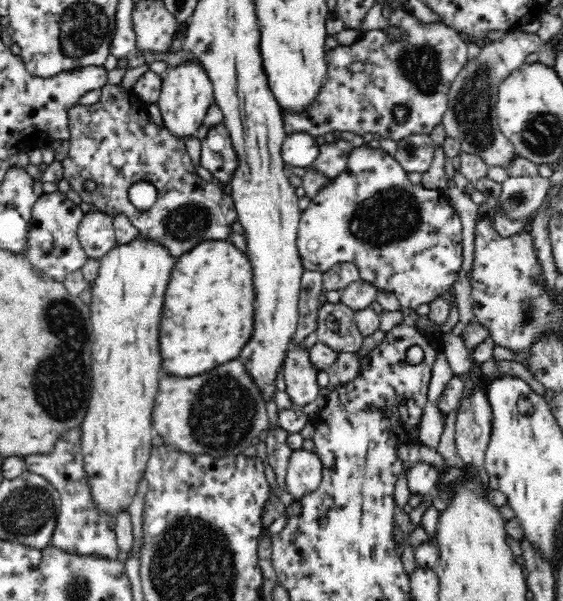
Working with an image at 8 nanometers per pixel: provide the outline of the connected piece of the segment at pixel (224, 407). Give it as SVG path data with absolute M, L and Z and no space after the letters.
M235 359L235 361L215 367L211 371L205 371L197 377L179 377L179 375L163 372L152 418L158 435L173 450L187 454L211 456L217 460L235 458L243 455L247 447L259 443L264 434L270 430L271 421L267 416L266 403L261 388L245 367L245 363Z

